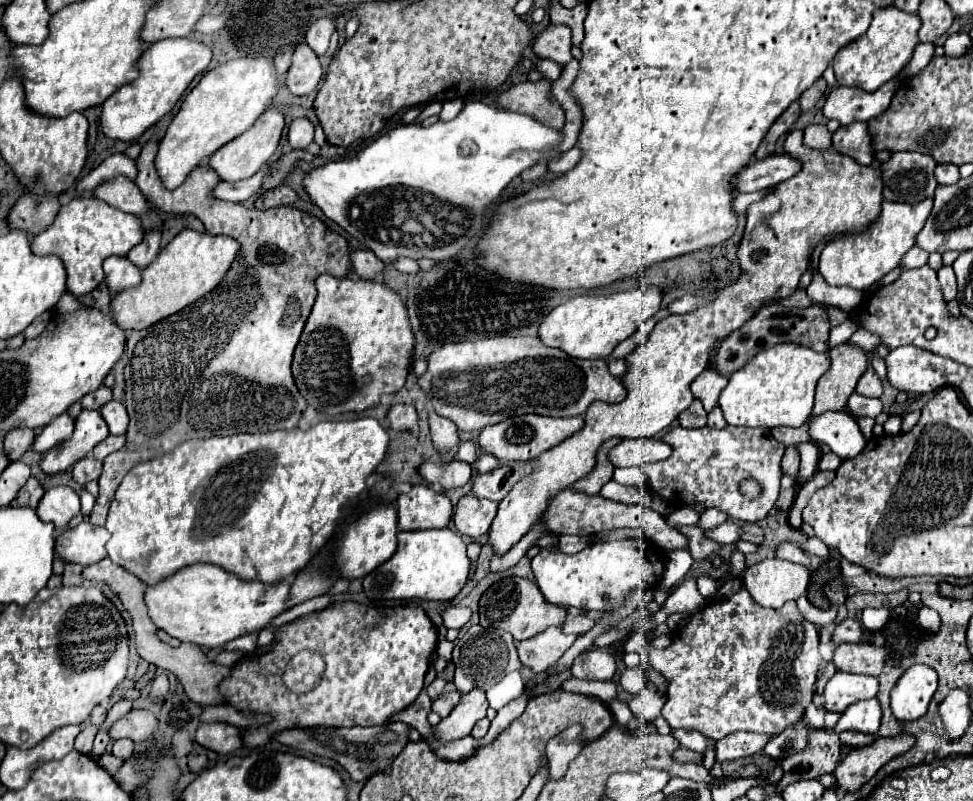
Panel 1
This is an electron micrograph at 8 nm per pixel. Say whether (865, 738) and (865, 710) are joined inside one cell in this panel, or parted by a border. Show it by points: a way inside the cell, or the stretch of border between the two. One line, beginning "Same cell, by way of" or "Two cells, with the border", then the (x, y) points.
Two cells, with the border (839, 734), (842, 731), (847, 730), (858, 730), (862, 731), (862, 733), (876, 734)

